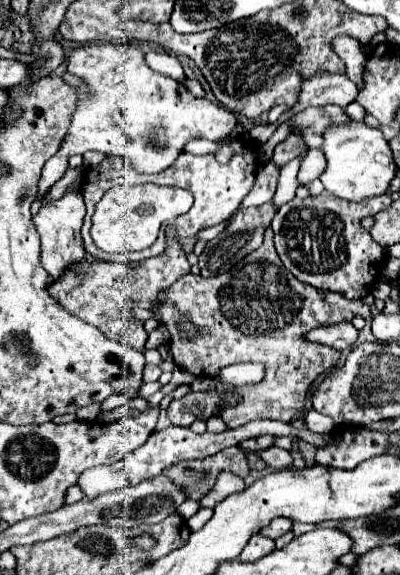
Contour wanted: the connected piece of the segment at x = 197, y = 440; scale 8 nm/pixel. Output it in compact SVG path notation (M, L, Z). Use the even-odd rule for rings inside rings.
M273 420L251 421L235 429L227 429L222 433L205 432L203 436L191 432L191 428L167 426L167 428L163 428L163 430L153 432L151 438L149 438L141 448L137 448L135 452L131 452L127 458L123 458L123 460L119 460L119 462L115 462L115 464L109 464L109 466L97 466L97 468L85 470L85 474L79 478L77 484L79 484L79 488L83 490L85 500L93 500L93 498L97 498L99 494L113 492L113 490L119 490L119 488L123 488L123 486L133 486L133 484L137 484L137 482L141 482L141 480L159 476L163 468L167 468L167 466L171 466L171 464L175 464L175 462L205 458L205 456L217 454L217 452L221 452L221 450L225 450L225 448L236 446L239 441L241 442L266 434L272 436L291 435L316 448L325 446L330 438L330 435L315 434L309 430L299 430L290 424Z

